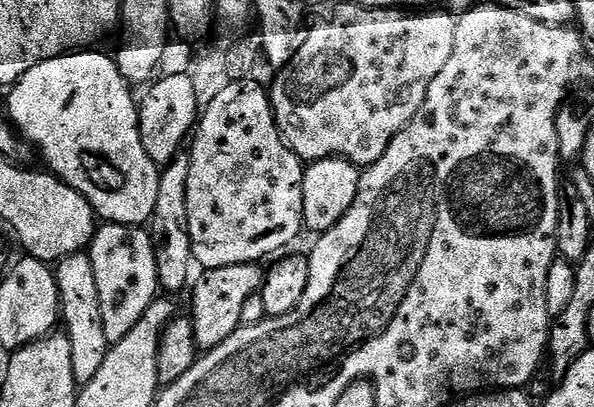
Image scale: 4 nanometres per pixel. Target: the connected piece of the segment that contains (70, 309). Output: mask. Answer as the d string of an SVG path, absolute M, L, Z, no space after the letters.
M84 251L65 255L55 264L56 284L60 294L60 317L70 341L70 365L74 365L74 377L77 384L94 381L110 344L106 341L106 332L102 325L102 305L98 305L98 281L94 281L94 265Z

